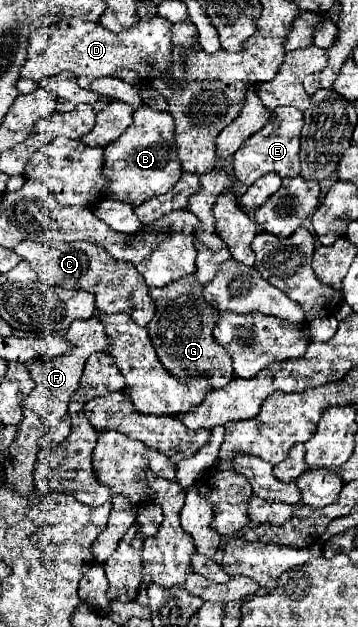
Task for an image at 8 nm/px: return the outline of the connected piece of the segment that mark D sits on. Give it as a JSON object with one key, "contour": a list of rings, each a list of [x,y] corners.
{"contour":[[[155,16],[149,22],[137,22],[119,34],[103,28],[101,24],[83,22],[81,18],[71,18],[55,26],[39,28],[29,36],[27,60],[21,68],[21,76],[41,82],[43,78],[67,70],[77,76],[81,88],[89,88],[91,82],[101,76],[113,76],[119,70],[133,70],[141,82],[167,76],[169,88],[179,92],[179,82],[171,78],[171,26],[171,22]]]}

